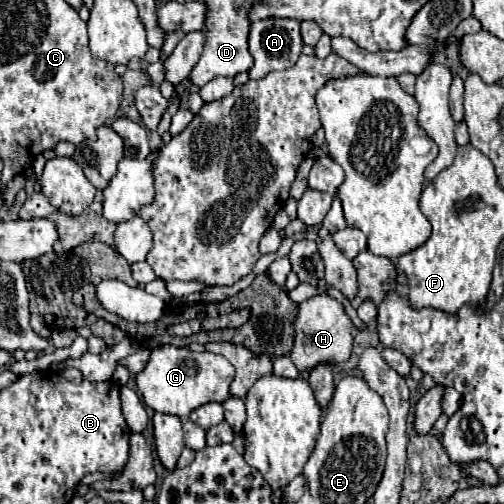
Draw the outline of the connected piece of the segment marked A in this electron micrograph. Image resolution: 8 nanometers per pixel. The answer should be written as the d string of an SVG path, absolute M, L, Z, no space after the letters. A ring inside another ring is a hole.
M266 18L250 26L248 48L254 58L248 76L260 80L274 70L286 70L296 64L302 52L300 22L288 18Z

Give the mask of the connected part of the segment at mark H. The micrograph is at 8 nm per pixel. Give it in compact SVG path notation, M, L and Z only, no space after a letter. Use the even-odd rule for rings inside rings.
M316 294L298 306L298 318L294 322L294 348L290 360L298 370L310 370L318 364L346 362L352 354L352 322L346 316L342 304L330 296Z

